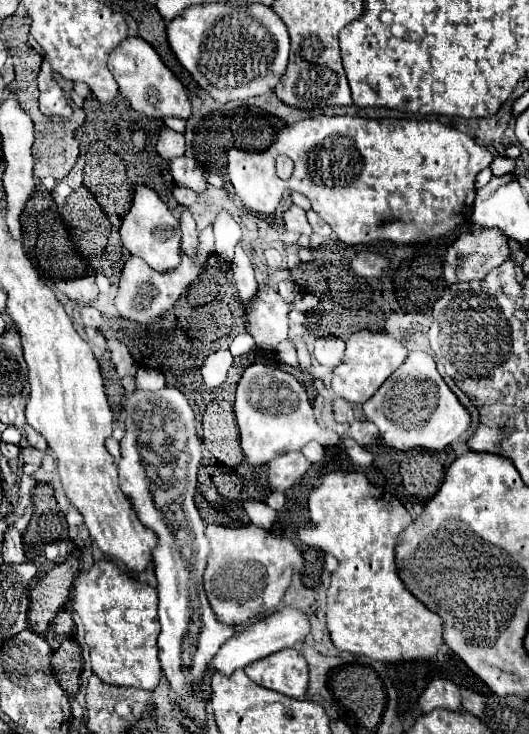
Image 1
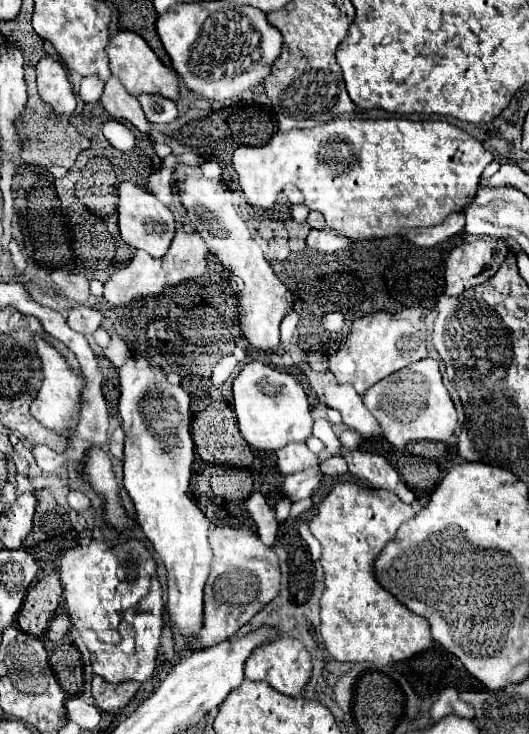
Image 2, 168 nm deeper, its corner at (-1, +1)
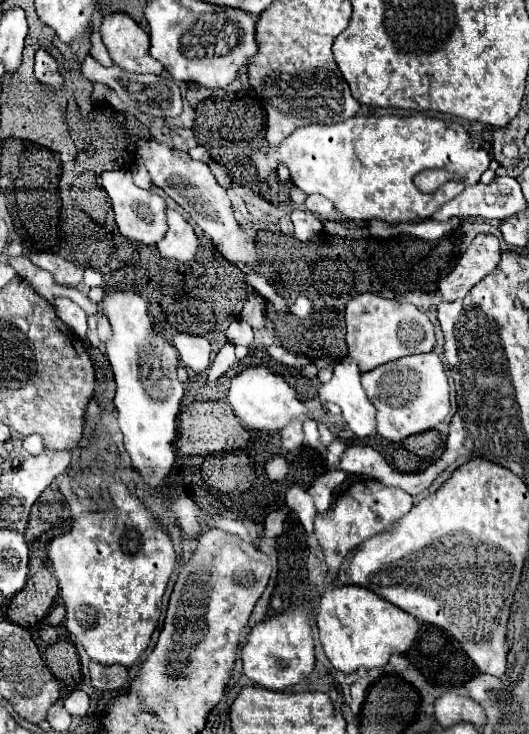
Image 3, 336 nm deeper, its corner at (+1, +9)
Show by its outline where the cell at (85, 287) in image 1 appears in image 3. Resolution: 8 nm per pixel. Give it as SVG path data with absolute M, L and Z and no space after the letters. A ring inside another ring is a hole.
M32 252L30 260L32 264L48 270L54 276L54 282L60 286L78 286L78 282L82 280L82 270L76 268L72 262L66 262L58 254Z

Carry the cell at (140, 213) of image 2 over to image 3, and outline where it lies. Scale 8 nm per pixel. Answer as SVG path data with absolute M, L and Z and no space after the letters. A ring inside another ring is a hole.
M116 170L116 172L106 172L102 176L102 188L106 190L110 202L112 202L112 210L116 214L116 224L118 224L118 232L128 238L128 240L136 240L140 244L158 244L166 230L166 204L164 200L152 192L152 190L142 190L132 182L132 176L128 170Z

